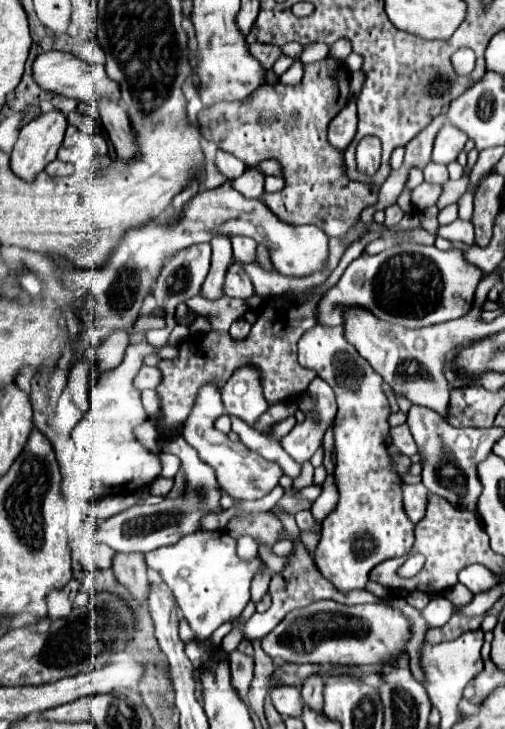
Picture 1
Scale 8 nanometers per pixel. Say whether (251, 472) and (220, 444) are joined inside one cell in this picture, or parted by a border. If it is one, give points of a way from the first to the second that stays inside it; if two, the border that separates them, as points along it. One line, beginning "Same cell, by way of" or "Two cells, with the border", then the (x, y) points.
Same cell, by way of (231, 465)

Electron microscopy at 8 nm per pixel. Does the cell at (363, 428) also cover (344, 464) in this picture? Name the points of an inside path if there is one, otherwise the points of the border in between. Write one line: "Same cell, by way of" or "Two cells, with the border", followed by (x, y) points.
Same cell, by way of (353, 446)

